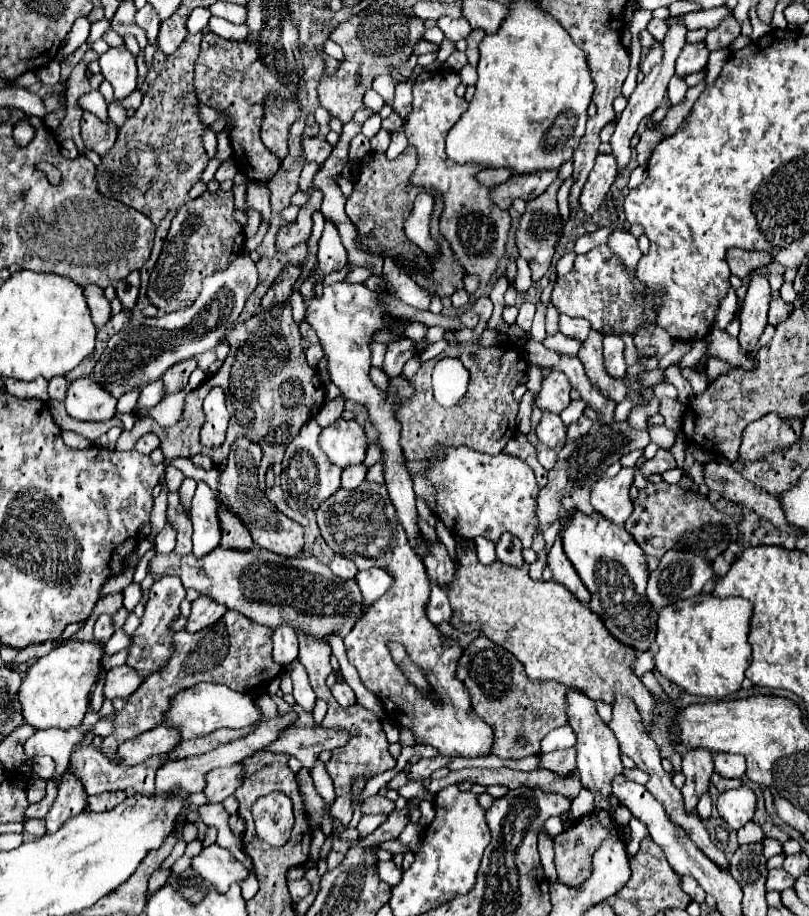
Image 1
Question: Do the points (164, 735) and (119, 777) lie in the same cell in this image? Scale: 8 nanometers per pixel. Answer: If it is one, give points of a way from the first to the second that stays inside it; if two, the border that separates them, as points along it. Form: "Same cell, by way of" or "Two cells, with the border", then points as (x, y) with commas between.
Two cells, with the border (114, 762), (118, 766), (131, 768), (132, 766), (142, 764), (144, 760), (147, 760), (152, 756), (163, 753), (169, 753)

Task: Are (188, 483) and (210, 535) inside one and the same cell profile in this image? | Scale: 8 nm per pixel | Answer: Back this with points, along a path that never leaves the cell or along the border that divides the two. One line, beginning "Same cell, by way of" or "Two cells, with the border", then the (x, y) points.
Two cells, with the border (190, 517), (190, 506), (192, 506), (192, 498), (196, 493), (197, 483)

